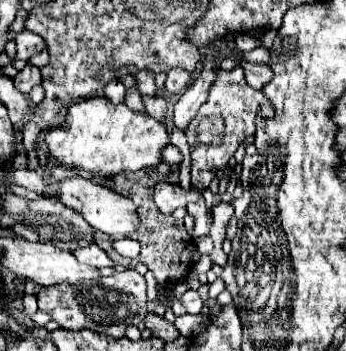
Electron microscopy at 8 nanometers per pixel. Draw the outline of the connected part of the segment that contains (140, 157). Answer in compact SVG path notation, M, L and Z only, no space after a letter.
M90 98L68 108L64 126L50 128L44 136L50 156L62 166L78 168L94 178L112 180L120 172L156 168L162 162L162 150L170 144L166 126L150 116L132 112L126 104L110 104L108 98Z

